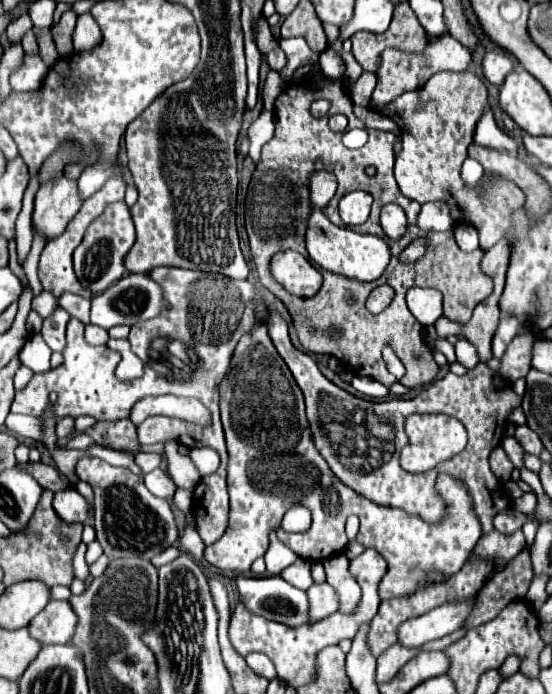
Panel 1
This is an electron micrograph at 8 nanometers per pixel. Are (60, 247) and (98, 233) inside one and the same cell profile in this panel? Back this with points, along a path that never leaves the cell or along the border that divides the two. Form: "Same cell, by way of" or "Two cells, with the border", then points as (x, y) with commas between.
Two cells, with the border (75, 271), (73, 268), (74, 251), (82, 242), (86, 229), (89, 229), (92, 221), (95, 221), (104, 212), (106, 207)

